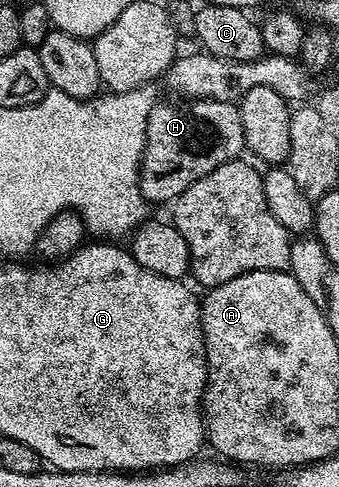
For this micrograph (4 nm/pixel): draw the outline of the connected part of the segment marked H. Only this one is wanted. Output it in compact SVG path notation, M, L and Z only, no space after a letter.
M210 98L173 101L177 102L158 101L147 116L139 188L150 204L172 203L195 180L203 180L224 162L240 159L245 150L243 120L234 103Z

